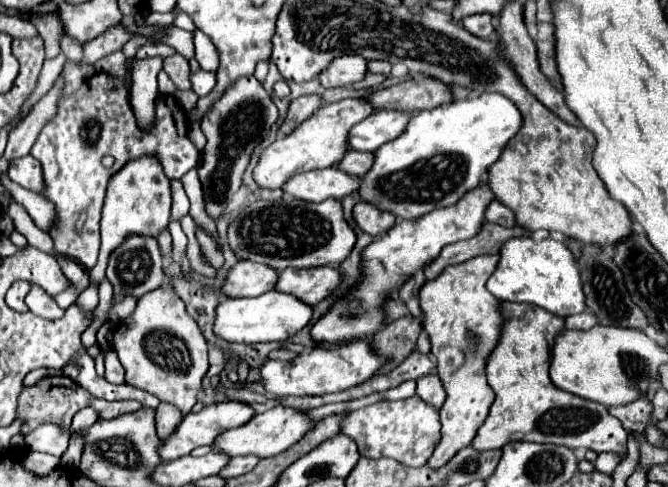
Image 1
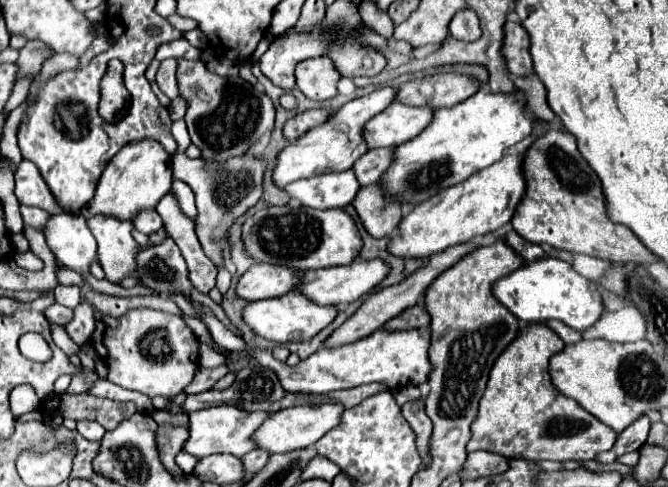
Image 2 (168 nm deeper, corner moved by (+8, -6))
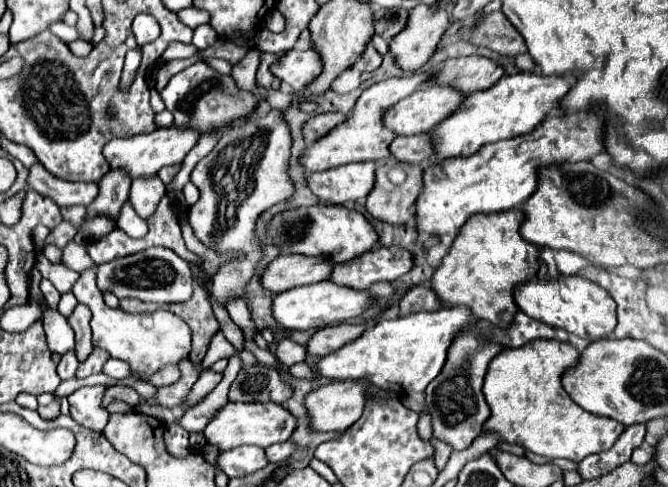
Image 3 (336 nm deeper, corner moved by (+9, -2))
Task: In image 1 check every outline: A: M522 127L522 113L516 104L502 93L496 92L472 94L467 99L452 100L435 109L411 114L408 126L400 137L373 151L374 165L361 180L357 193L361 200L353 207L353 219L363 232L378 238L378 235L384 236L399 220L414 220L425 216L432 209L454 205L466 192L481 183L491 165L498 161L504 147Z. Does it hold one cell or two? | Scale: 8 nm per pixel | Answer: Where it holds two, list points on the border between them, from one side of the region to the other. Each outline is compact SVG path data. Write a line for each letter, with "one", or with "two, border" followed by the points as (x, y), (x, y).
A: two, border (361, 200), (368, 200), (374, 203), (380, 209), (390, 212), (398, 220)

